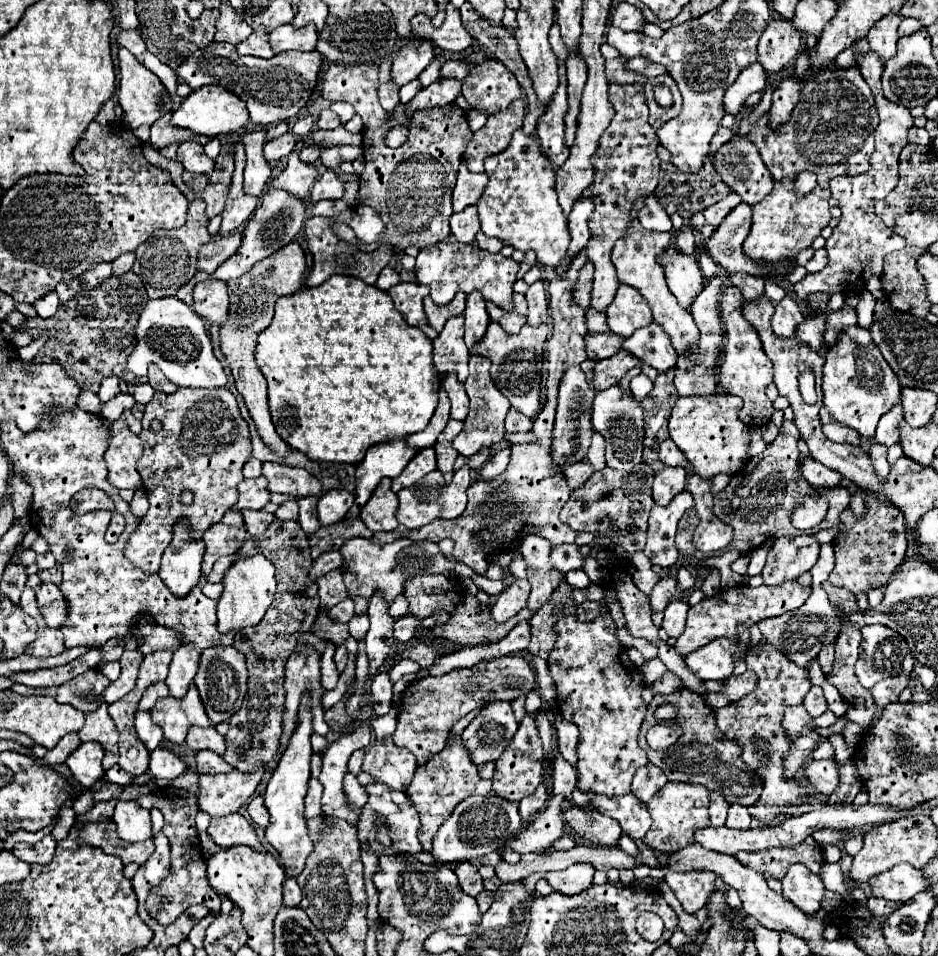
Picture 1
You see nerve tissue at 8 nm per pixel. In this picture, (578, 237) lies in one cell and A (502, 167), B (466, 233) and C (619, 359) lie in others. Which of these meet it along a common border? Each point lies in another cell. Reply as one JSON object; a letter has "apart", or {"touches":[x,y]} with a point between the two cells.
{"A":{"touches":[568,244]},"B":"apart","C":"apart"}

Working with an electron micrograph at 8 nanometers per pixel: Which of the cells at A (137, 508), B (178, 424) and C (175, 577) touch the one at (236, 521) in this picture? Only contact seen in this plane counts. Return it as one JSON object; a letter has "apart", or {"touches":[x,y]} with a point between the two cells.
{"A":"apart","B":{"touches":[216,522]},"C":{"touches":[202,556]}}

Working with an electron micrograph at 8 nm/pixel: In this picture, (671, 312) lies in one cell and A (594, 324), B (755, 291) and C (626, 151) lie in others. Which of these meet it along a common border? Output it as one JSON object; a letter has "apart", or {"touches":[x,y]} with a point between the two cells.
{"A":"apart","B":"apart","C":{"touches":[611,251]}}

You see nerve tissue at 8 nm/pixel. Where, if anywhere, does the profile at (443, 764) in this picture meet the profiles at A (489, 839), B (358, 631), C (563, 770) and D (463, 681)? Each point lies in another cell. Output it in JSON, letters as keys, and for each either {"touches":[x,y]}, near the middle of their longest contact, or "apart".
{"A":{"touches":[452,812]},"B":"apart","C":"apart","D":{"touches":[435,755]}}

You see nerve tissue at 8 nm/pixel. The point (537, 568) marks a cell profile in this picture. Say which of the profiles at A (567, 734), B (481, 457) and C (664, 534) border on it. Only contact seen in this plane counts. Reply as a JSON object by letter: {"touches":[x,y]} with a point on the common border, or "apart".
{"A":"apart","B":"apart","C":"apart"}

